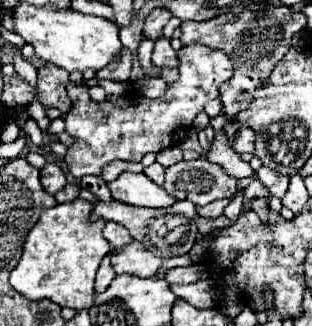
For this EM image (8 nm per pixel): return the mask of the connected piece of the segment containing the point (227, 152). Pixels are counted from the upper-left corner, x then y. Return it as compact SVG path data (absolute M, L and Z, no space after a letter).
M216 132L214 134L214 144L206 156L210 162L216 162L220 164L230 176L234 178L246 178L246 176L252 176L254 170L250 168L248 162L244 162L236 152L234 148L228 144L228 138L224 136L224 132Z

